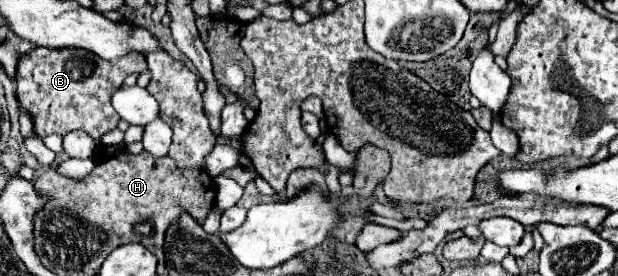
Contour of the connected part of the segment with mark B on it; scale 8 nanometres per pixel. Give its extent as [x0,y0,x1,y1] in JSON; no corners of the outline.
[17,49,147,139]

